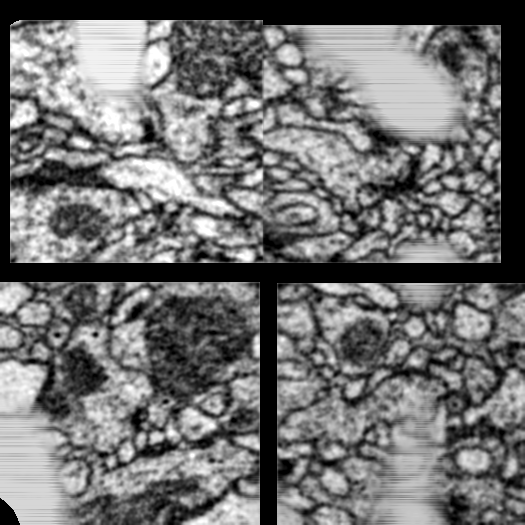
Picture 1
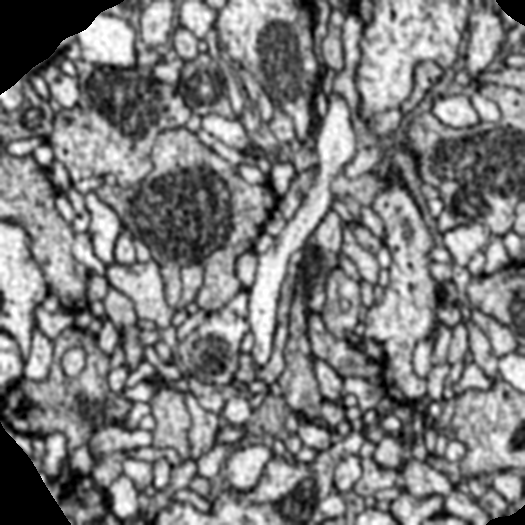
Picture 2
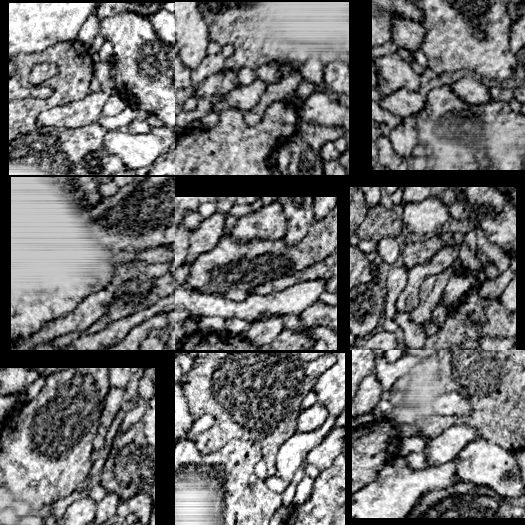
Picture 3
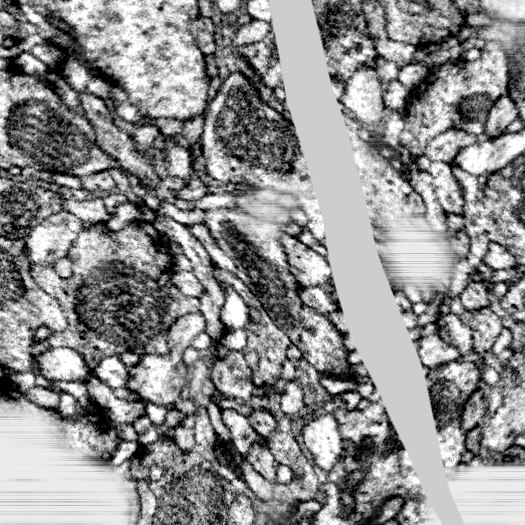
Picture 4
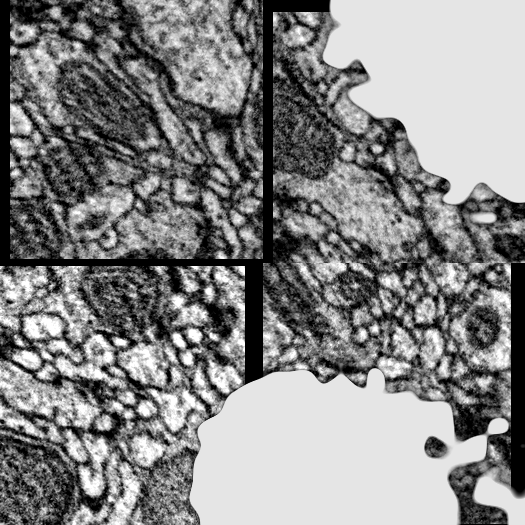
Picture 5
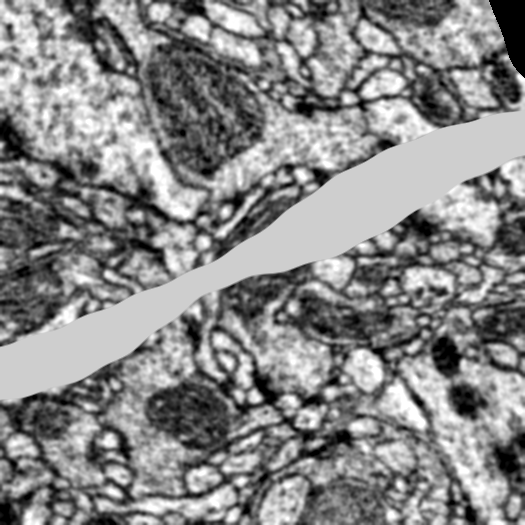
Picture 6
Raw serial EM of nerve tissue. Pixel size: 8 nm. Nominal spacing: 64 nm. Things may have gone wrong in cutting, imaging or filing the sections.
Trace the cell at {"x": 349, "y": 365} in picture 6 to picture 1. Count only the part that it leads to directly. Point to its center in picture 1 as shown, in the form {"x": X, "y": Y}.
{"x": 416, "y": 326}

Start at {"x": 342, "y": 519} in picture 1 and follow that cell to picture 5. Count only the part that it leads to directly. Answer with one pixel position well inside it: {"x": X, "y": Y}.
{"x": 75, "y": 449}

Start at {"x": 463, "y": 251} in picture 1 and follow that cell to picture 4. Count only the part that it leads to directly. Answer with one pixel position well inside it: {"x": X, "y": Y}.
{"x": 452, "y": 329}

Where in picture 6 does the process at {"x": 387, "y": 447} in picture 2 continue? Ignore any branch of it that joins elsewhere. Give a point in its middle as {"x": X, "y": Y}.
{"x": 446, "y": 252}

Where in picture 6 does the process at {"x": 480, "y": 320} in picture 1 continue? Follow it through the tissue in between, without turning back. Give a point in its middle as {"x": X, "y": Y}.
{"x": 401, "y": 405}

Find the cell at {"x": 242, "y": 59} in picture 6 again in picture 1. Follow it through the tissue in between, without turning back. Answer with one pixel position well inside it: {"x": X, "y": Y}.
{"x": 269, "y": 85}

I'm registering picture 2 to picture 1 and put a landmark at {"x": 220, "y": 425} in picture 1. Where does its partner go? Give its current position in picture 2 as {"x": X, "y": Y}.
{"x": 104, "y": 261}

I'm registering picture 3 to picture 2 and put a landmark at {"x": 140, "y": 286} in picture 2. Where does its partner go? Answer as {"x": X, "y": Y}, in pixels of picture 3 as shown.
{"x": 337, "y": 389}

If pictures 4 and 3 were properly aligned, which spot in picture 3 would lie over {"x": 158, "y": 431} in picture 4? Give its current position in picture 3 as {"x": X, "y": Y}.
{"x": 394, "y": 377}

